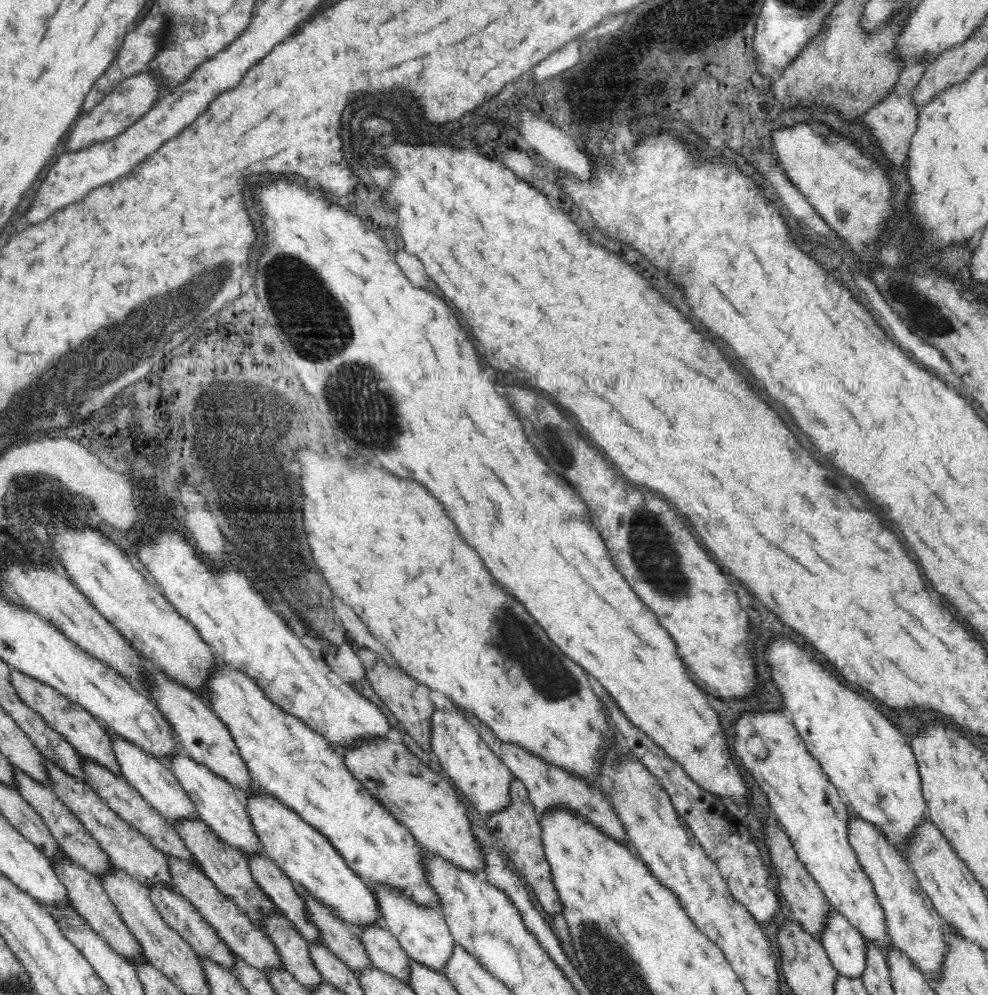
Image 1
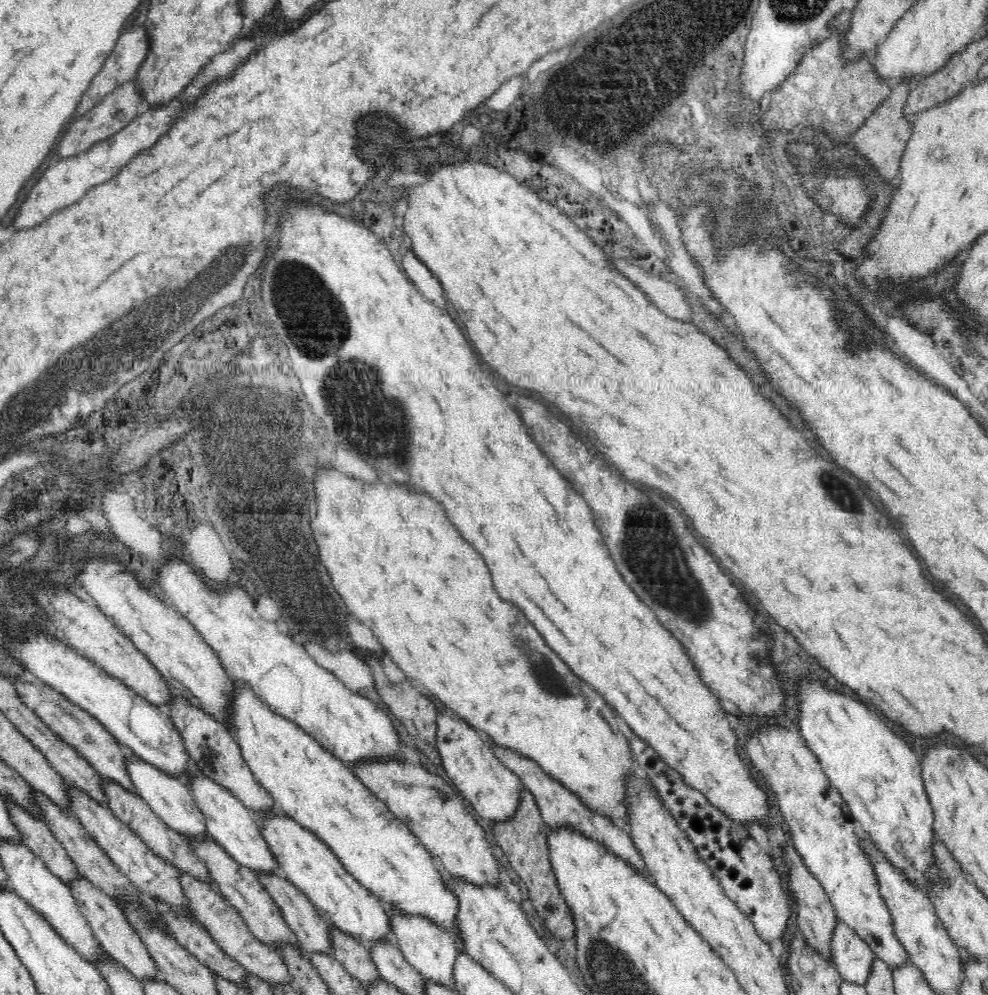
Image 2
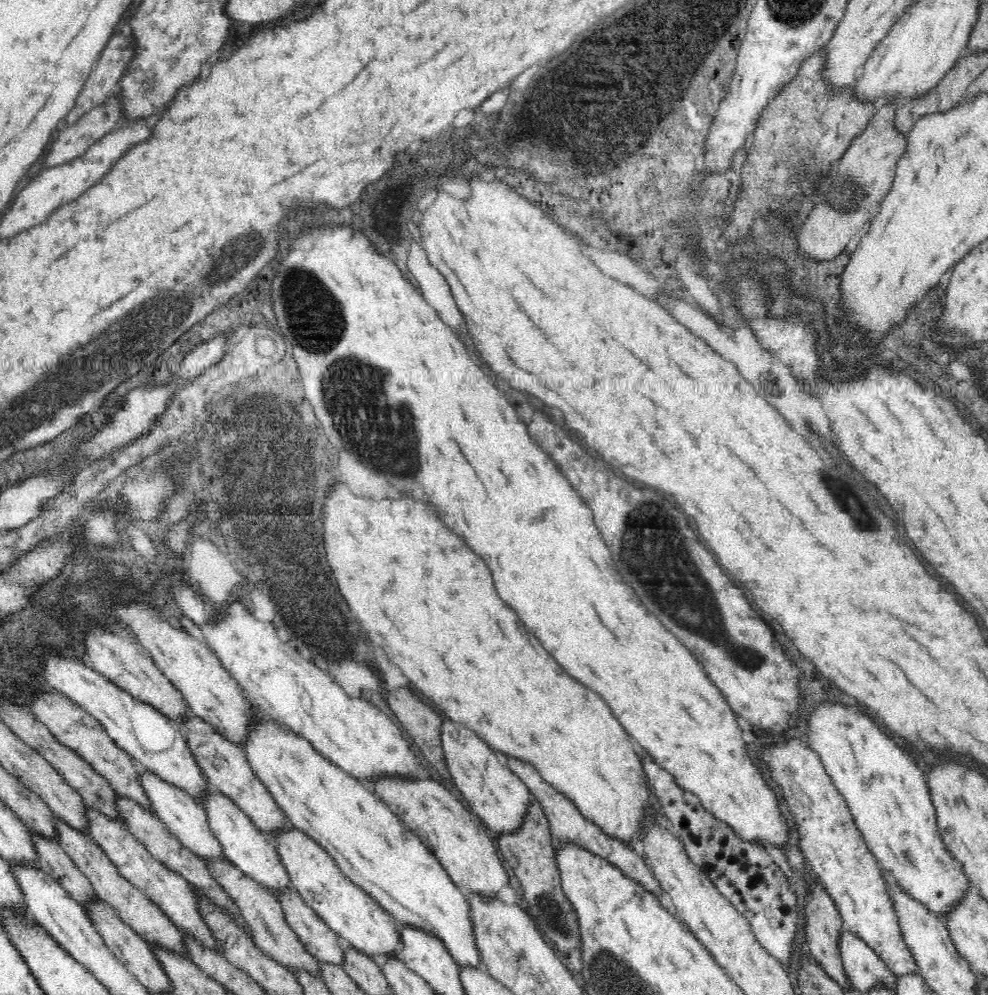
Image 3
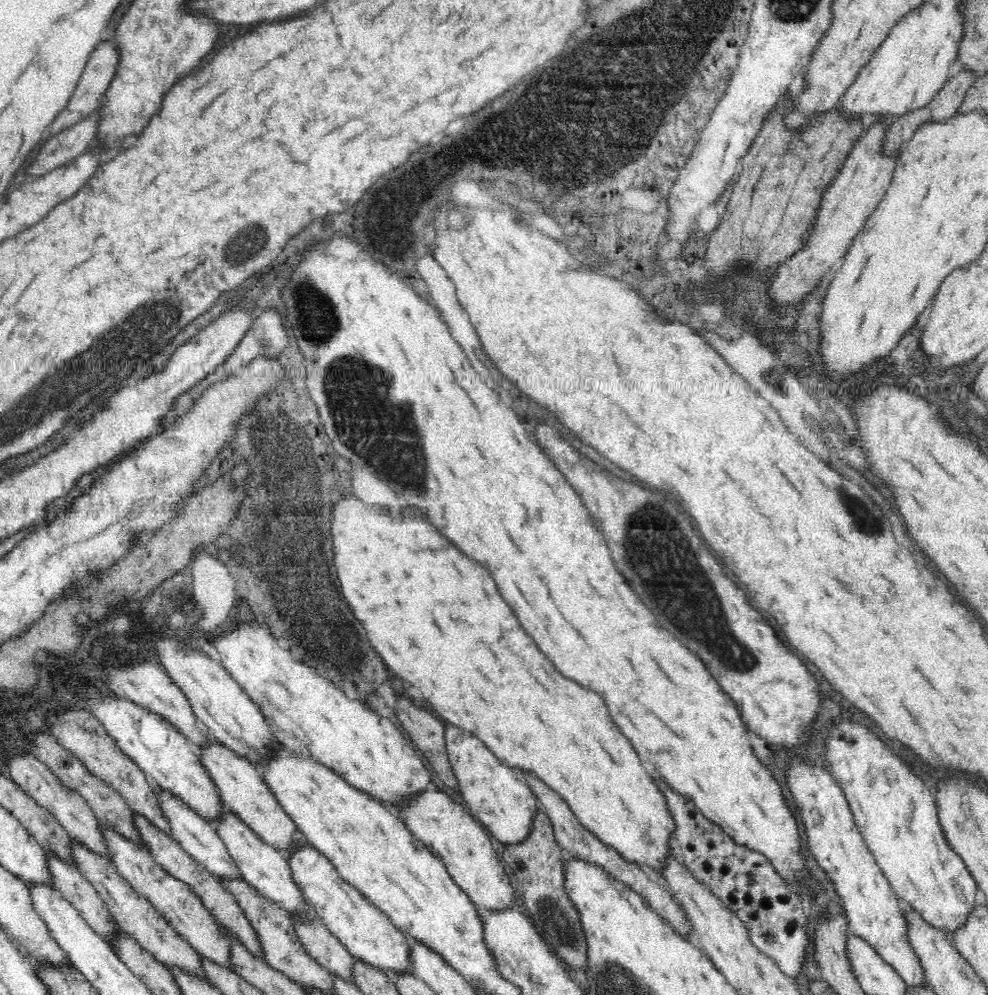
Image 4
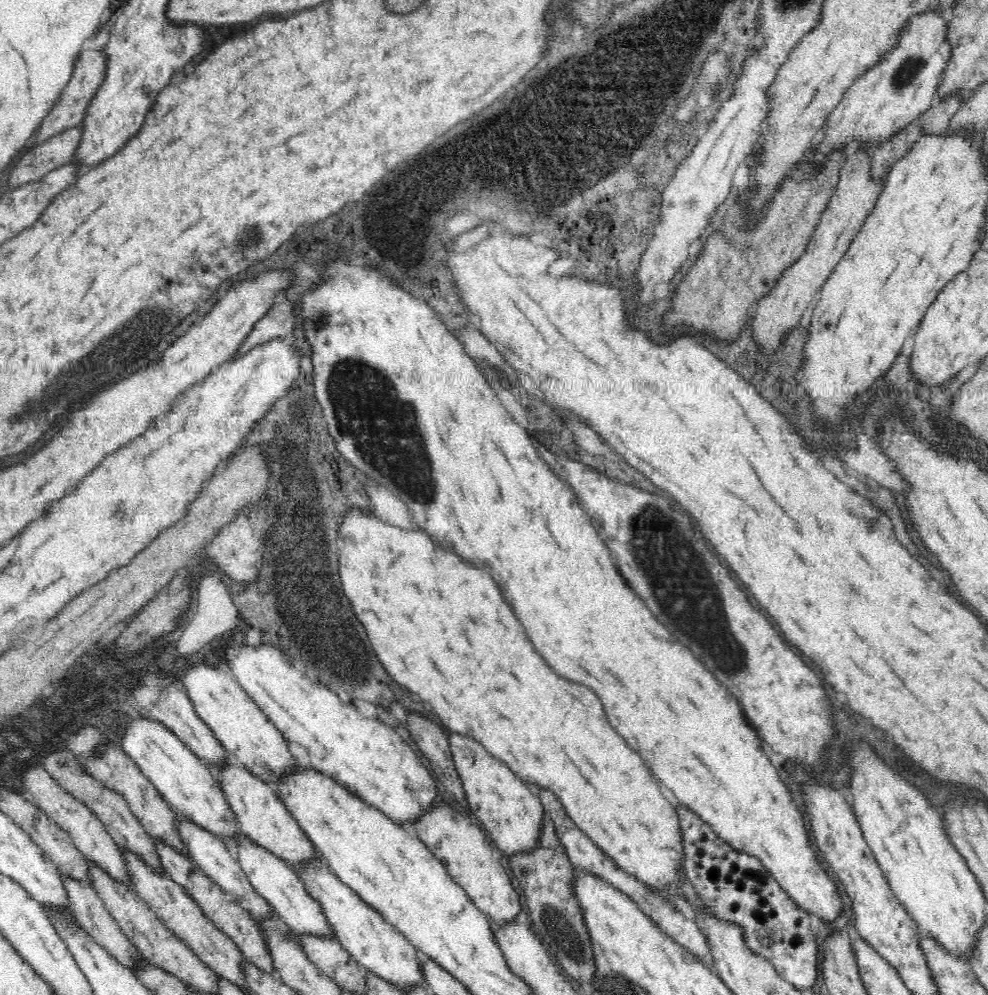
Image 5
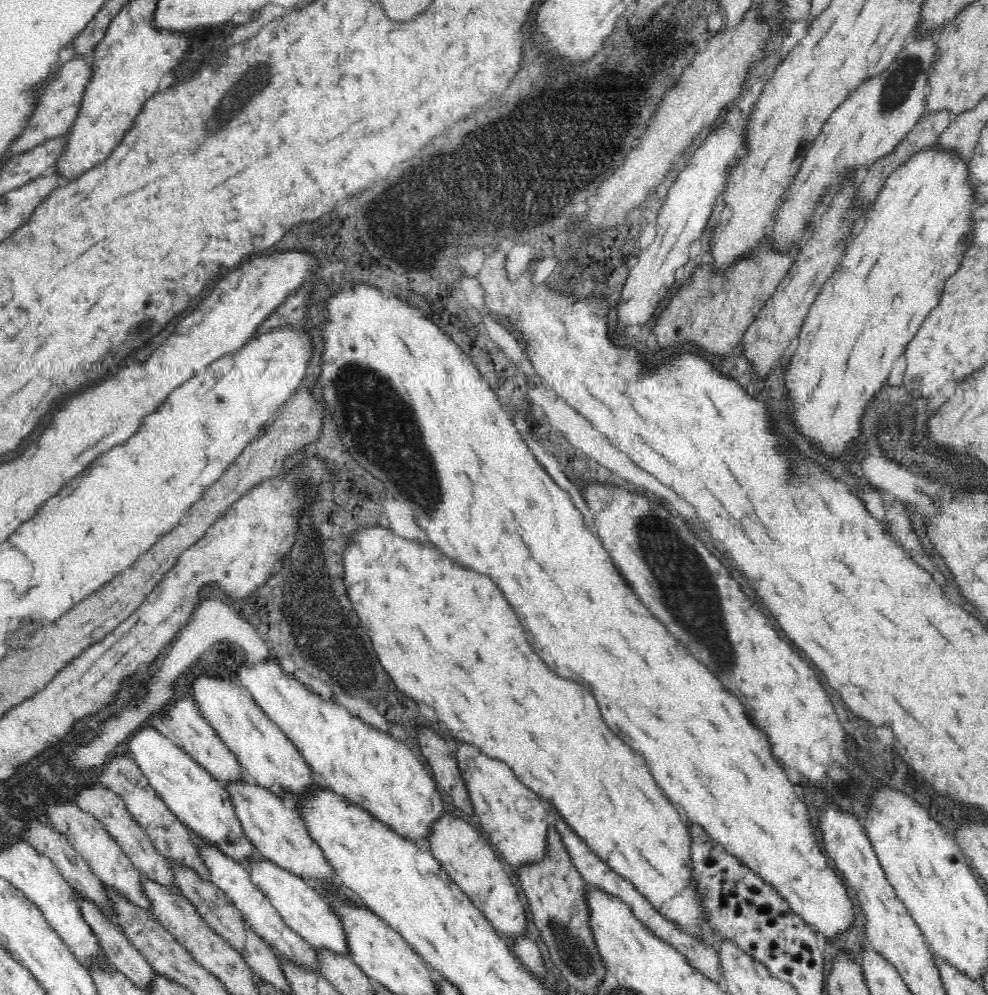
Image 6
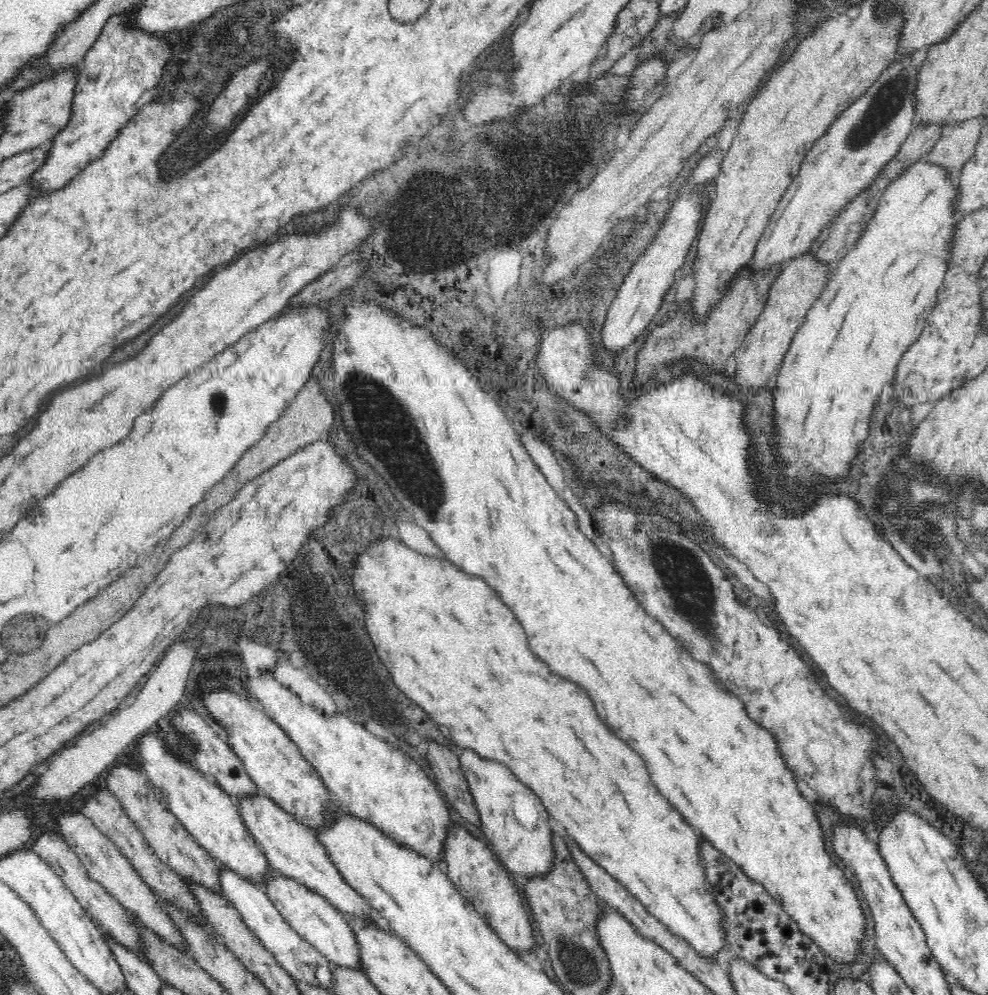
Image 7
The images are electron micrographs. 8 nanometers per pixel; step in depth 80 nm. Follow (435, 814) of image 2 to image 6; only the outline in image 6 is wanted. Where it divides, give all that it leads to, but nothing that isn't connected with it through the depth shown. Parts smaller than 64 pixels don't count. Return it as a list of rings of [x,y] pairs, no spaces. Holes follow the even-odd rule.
[[[444,814],[432,830],[429,850],[498,935],[507,942],[514,942],[527,934],[528,918],[524,902],[520,900],[520,894],[512,885],[510,876],[504,871],[505,863],[496,857],[494,850],[488,845],[488,840],[472,825],[456,816]]]

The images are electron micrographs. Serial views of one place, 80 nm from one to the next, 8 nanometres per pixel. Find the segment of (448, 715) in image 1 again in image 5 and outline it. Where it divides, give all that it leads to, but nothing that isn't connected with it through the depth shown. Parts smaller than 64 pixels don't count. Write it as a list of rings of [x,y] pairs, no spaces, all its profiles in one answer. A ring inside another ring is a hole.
[[[450,734],[448,740],[469,808],[482,824],[481,827],[490,832],[492,842],[509,857],[534,852],[540,844],[542,822],[546,818],[535,789],[527,785],[507,764],[490,756],[475,740],[466,740],[460,734]]]

